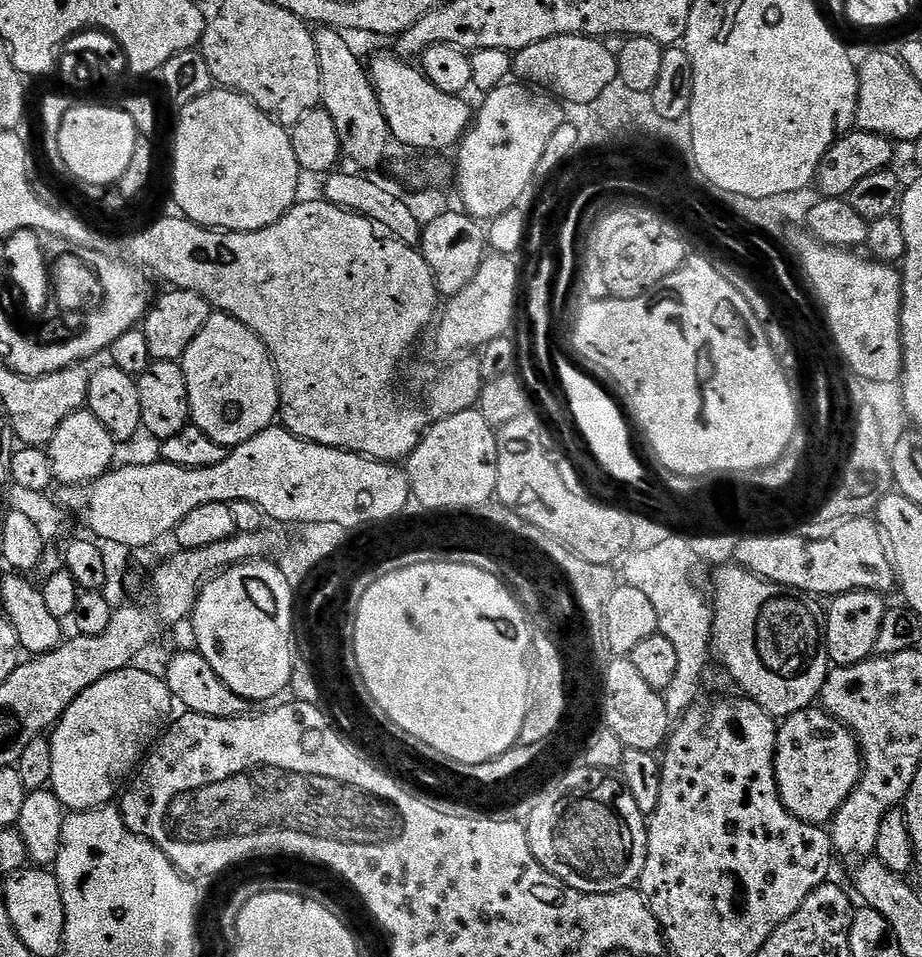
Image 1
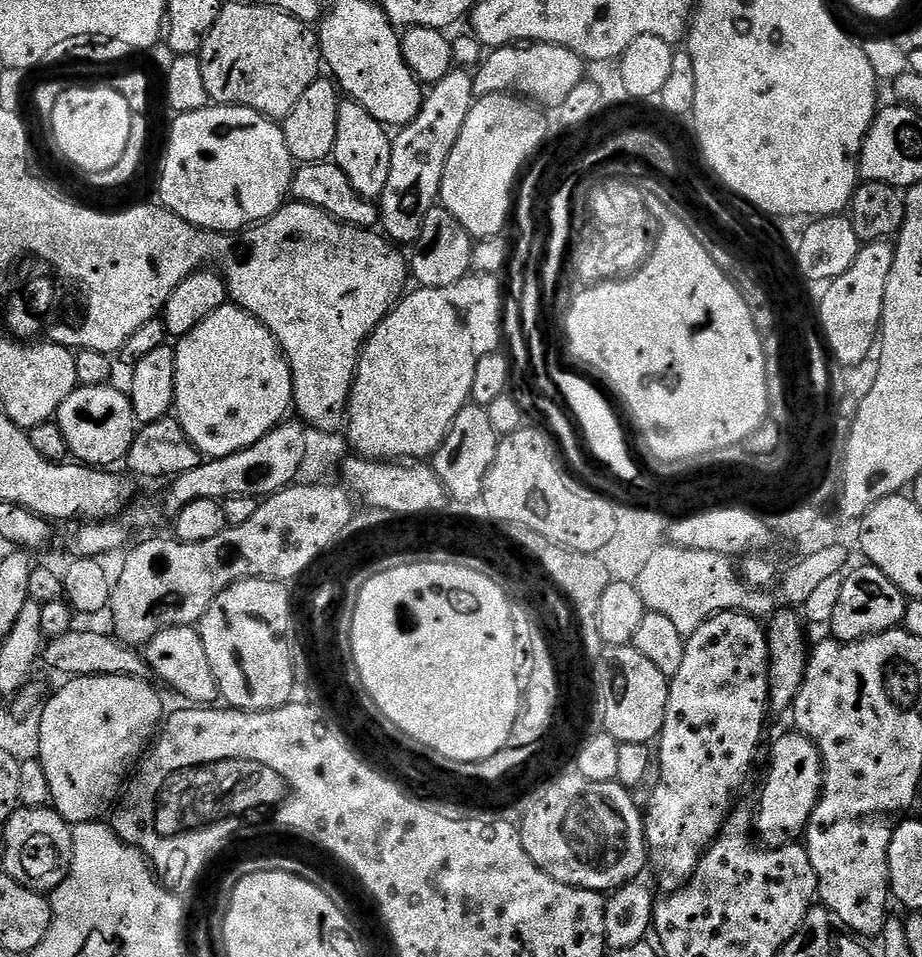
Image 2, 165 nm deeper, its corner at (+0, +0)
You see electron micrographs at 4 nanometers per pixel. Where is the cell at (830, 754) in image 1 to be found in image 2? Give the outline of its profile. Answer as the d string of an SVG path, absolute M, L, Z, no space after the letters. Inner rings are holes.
M789 730L772 744L768 777L760 792L760 805L754 808L754 832L766 848L781 848L797 843L807 833L810 814L824 789L824 763L816 743L801 732Z

